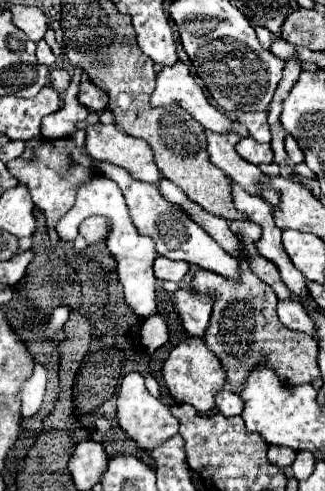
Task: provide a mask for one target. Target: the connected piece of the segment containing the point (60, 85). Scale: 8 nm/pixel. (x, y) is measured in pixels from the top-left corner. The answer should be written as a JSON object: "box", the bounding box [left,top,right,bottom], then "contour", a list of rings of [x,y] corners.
{"box":[49,67,71,93],"contour":[[[59,67],[51,69],[51,73],[49,73],[49,85],[57,93],[63,93],[69,87],[69,81],[71,81],[71,77],[69,77],[69,73],[65,69],[59,69]]]}

